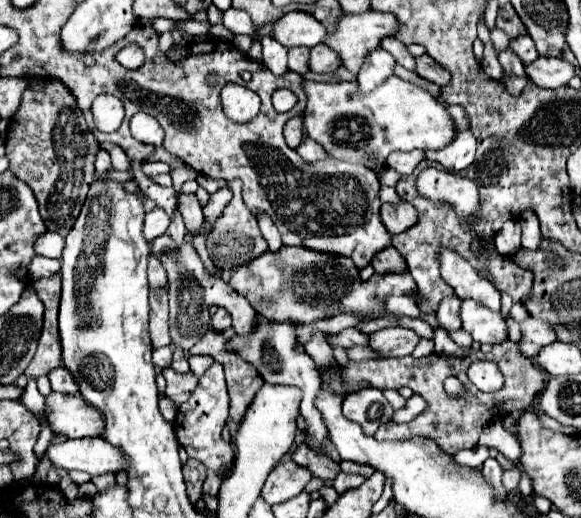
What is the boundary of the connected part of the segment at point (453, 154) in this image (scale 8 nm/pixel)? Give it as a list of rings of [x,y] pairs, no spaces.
[[[465,130],[465,132],[459,132],[457,138],[443,150],[429,150],[425,152],[427,160],[431,162],[439,162],[445,170],[453,170],[453,172],[459,172],[467,166],[473,164],[475,160],[475,136],[471,130]]]

